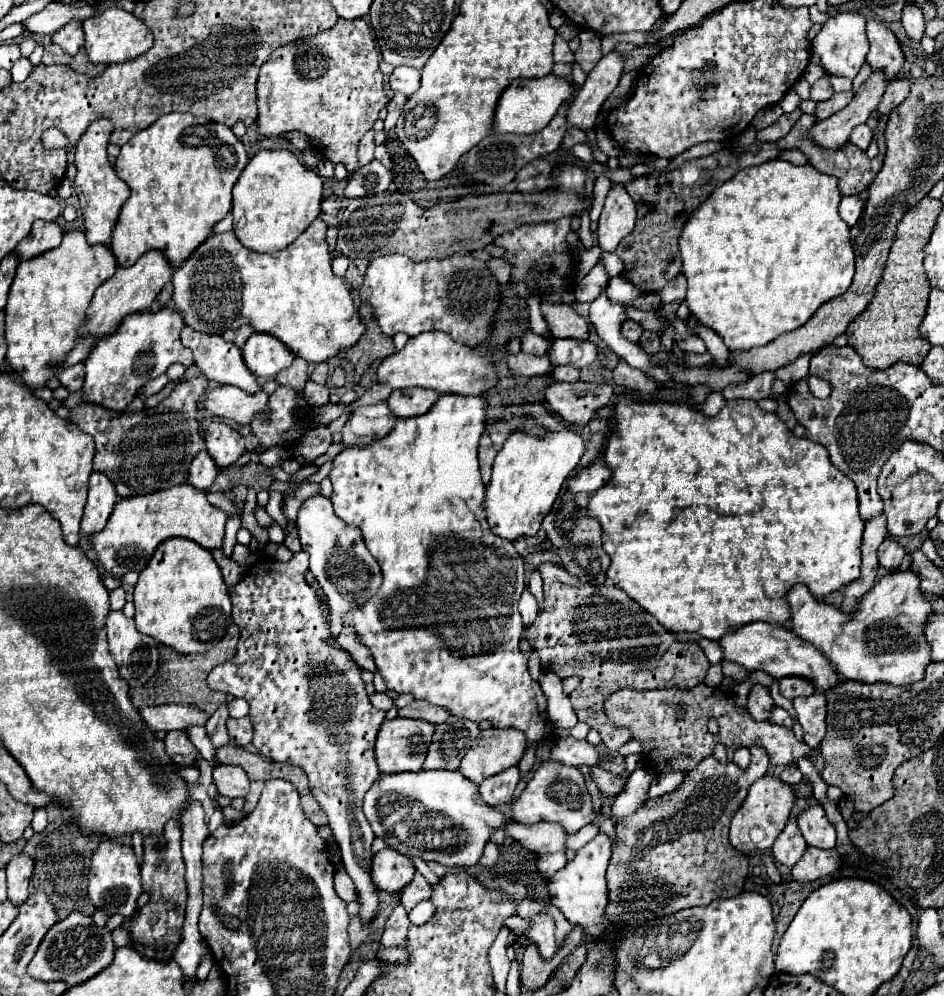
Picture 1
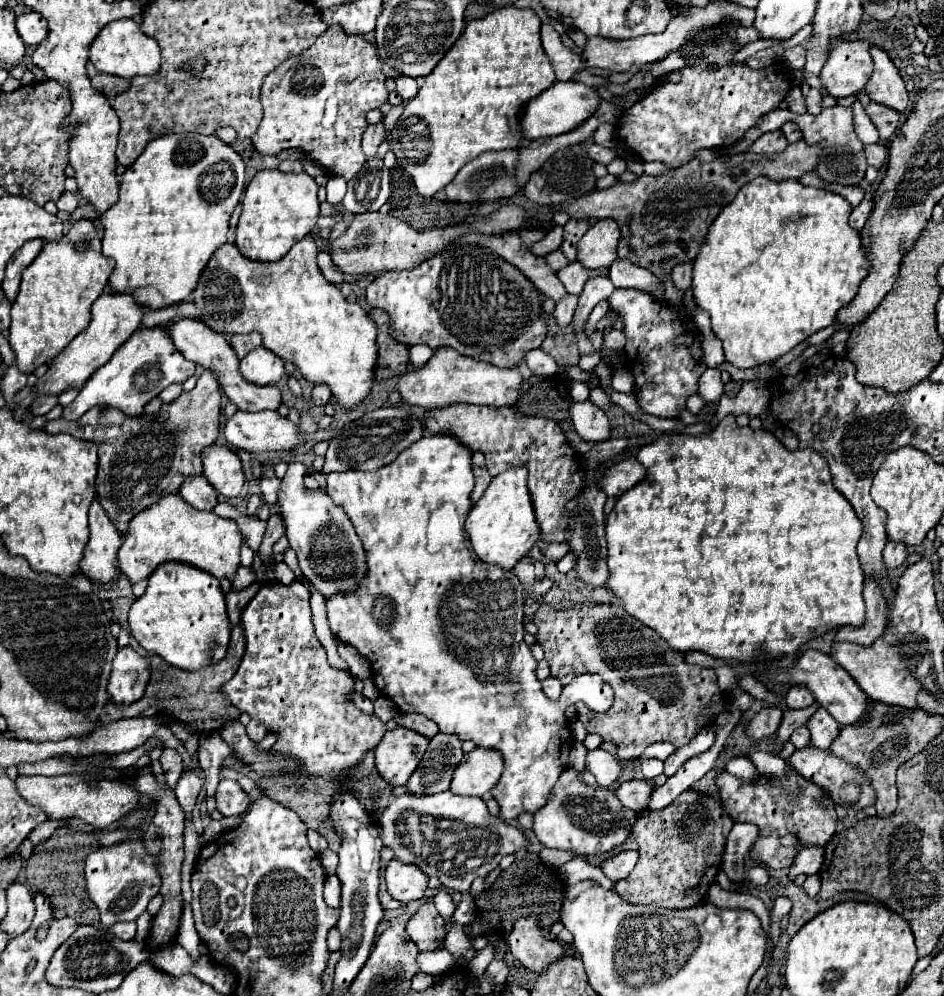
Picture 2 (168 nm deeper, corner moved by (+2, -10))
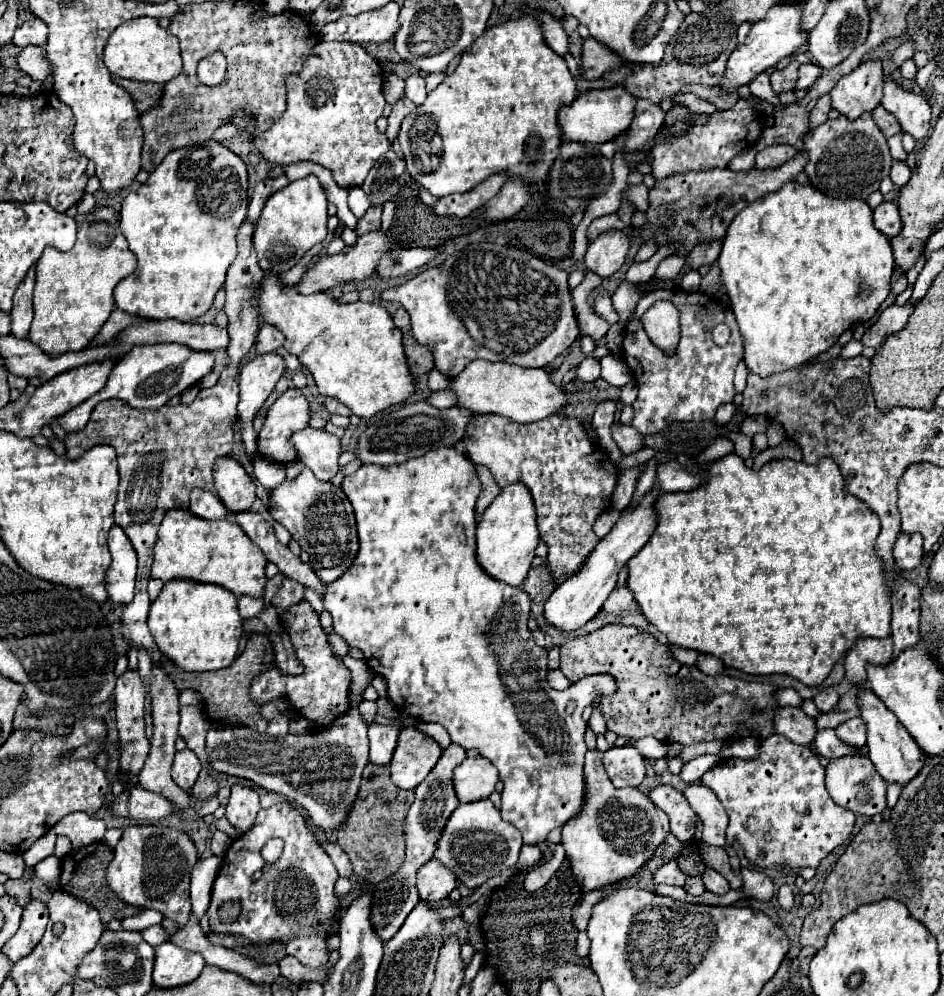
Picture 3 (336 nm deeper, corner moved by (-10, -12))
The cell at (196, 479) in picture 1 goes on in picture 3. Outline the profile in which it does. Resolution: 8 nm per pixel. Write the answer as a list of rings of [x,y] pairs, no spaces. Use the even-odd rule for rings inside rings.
[[[194,489],[190,493],[190,511],[200,519],[210,519],[210,521],[226,519],[228,515],[226,507],[220,503],[220,499],[216,499],[212,491],[200,491],[200,489]]]

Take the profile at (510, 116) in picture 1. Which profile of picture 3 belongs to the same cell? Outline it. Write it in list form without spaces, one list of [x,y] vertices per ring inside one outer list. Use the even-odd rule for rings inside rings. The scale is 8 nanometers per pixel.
[[[624,87],[612,89],[594,89],[576,97],[570,107],[560,109],[560,127],[564,141],[582,141],[582,143],[606,143],[614,141],[620,133],[626,133],[634,117],[636,97],[630,95]]]

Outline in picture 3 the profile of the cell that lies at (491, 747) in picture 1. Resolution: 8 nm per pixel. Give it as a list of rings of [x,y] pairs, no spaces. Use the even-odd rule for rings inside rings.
[[[484,757],[464,759],[452,775],[454,791],[460,803],[472,803],[488,797],[494,791],[498,779],[496,767],[492,767],[492,763],[488,763]]]

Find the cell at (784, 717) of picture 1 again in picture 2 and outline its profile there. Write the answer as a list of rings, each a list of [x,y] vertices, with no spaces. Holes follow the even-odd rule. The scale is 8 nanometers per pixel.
[[[798,727],[798,729],[792,733],[790,741],[794,743],[794,747],[796,747],[796,749],[806,747],[806,745],[808,745],[808,729],[806,729],[806,727]]]

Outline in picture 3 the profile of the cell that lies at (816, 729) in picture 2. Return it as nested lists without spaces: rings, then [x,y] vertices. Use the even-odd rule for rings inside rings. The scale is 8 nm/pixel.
[[[860,717],[848,719],[840,727],[836,727],[836,735],[842,741],[854,745],[854,747],[864,747],[866,745],[866,725],[864,725],[864,721]]]

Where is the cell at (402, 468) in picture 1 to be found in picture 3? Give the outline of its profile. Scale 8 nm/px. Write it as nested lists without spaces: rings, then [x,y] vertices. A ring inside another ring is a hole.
[[[444,447],[444,449],[430,451],[428,455],[422,455],[420,459],[410,459],[408,463],[402,463],[402,465],[392,465],[392,467],[362,465],[356,473],[346,475],[346,479],[342,483],[342,491],[346,493],[346,497],[350,499],[350,503],[354,507],[360,549],[358,549],[358,555],[352,561],[350,569],[342,577],[338,577],[334,583],[330,583],[328,591],[324,595],[324,609],[332,617],[334,633],[342,635],[350,647],[358,647],[366,655],[368,667],[376,675],[384,677],[384,681],[388,685],[388,697],[392,699],[392,703],[396,705],[398,711],[408,713],[416,721],[438,723],[438,725],[446,727],[446,731],[452,737],[452,743],[462,745],[464,749],[476,749],[476,751],[480,751],[482,757],[490,759],[500,773],[500,781],[504,783],[504,789],[500,793],[502,795],[502,807],[500,807],[502,819],[520,829],[526,845],[538,845],[538,843],[546,841],[546,837],[552,829],[564,827],[584,807],[584,799],[586,799],[584,753],[588,749],[584,743],[584,731],[588,725],[582,719],[582,709],[586,705],[592,705],[594,697],[608,697],[612,691],[616,691],[616,683],[612,683],[612,679],[608,679],[608,675],[592,675],[592,677],[584,677],[584,679],[572,683],[564,691],[554,691],[552,687],[548,687],[548,683],[546,683],[546,673],[548,673],[546,649],[542,649],[534,643],[532,633],[526,625],[526,619],[530,615],[530,597],[518,587],[508,587],[506,583],[500,583],[500,581],[484,575],[482,567],[476,563],[474,503],[480,493],[480,479],[476,477],[476,467],[472,465],[472,461],[468,457],[464,457],[460,451],[456,451],[454,447]],[[570,701],[576,703],[574,713],[566,713],[566,705]]]

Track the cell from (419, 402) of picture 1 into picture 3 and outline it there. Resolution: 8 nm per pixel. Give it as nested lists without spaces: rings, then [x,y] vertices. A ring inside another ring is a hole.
[[[554,413],[546,417],[544,421],[536,421],[536,423],[516,423],[500,415],[498,417],[496,415],[476,415],[472,423],[468,425],[468,435],[462,441],[462,445],[466,447],[468,457],[472,459],[474,465],[484,465],[490,469],[500,489],[512,483],[526,485],[536,505],[540,539],[548,545],[548,557],[546,557],[548,573],[554,577],[556,585],[576,575],[576,571],[580,571],[586,557],[594,551],[596,543],[600,541],[600,537],[592,531],[592,525],[598,519],[598,515],[610,509],[612,491],[618,481],[616,465],[610,461],[608,453],[604,453],[598,445],[594,445],[588,439],[582,423],[566,415],[560,415],[560,413]]]

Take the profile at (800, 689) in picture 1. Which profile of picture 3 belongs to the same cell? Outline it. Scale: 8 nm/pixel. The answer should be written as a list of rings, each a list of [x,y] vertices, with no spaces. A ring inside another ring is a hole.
[[[828,687],[828,689],[820,691],[820,693],[814,697],[816,707],[818,707],[820,711],[824,711],[824,713],[832,711],[832,709],[838,705],[838,701],[840,701],[840,695],[838,695],[838,691],[836,691],[834,687]]]

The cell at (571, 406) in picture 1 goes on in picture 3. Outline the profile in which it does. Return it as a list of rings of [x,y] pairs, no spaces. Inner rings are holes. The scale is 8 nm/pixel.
[[[614,423],[612,425],[612,435],[614,435],[614,441],[624,455],[630,455],[630,453],[636,453],[636,451],[644,449],[644,437],[630,425]]]

